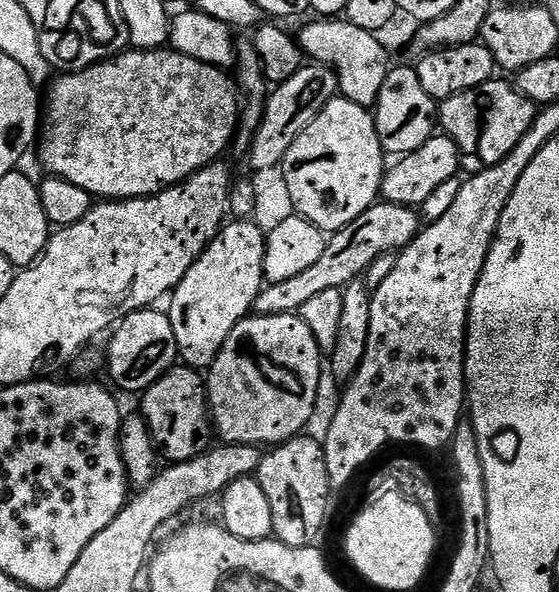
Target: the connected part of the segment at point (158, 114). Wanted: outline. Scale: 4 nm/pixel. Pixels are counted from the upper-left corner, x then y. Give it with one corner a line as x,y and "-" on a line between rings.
126,49
112,59
103,59
100,63
91,65
82,71
70,71
62,74
61,79
52,80
53,88
49,96
43,99
43,126
39,131
39,147
41,145
41,163
46,167
50,176
71,181
71,185
79,185
89,195
100,197
105,201
115,199
146,199
149,195
158,195
169,187
184,183
195,172
203,170
210,163
220,160
225,150
230,150
234,142
234,131
238,125
239,91
234,80
229,79
220,67
212,67
203,61
195,61
195,57
187,57
172,49
156,51
138,51

